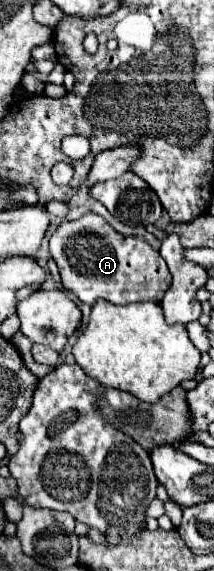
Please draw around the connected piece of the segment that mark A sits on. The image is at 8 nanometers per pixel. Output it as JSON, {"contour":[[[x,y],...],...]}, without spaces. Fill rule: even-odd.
{"contour":[[[93,212],[85,214],[79,220],[61,224],[57,228],[57,232],[51,236],[49,248],[51,248],[53,260],[59,266],[59,276],[61,276],[63,288],[73,292],[87,306],[93,306],[99,298],[103,298],[111,304],[131,304],[131,302],[143,302],[143,300],[159,304],[171,284],[171,272],[169,272],[165,260],[161,258],[161,254],[157,250],[151,248],[151,244],[147,240],[137,238],[137,236],[119,234],[99,214],[93,214]]]}

